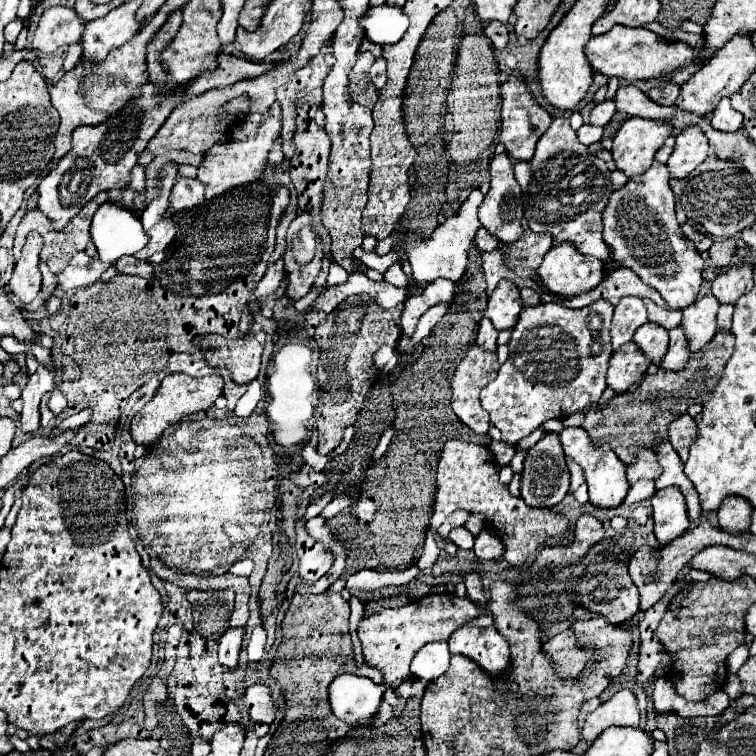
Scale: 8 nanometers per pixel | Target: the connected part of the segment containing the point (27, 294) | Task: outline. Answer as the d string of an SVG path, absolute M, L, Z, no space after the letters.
M29 233L21 257L13 269L9 291L19 295L21 303L31 303L35 295L41 291L41 271L39 271L41 247L43 247L43 237L39 233Z

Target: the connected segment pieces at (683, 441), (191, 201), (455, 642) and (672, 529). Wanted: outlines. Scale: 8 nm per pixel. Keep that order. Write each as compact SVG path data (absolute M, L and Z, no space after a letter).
M685 413L679 419L675 419L673 425L669 425L669 441L675 447L675 451L681 455L681 461L687 459L693 439L697 439L697 423L691 415Z
M179 177L171 189L167 213L177 213L181 209L195 207L205 201L205 189L197 179L183 179Z
M459 627L449 637L451 655L459 653L479 663L491 677L509 669L509 645L495 627Z
M665 487L655 491L651 497L653 519L655 519L655 537L659 545L673 541L689 529L687 507L679 487Z

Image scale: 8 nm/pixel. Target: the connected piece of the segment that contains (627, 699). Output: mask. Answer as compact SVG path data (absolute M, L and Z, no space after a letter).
M623 689L615 693L609 701L601 703L593 713L589 713L581 735L591 745L611 725L623 725L623 727L639 725L639 709L633 691Z

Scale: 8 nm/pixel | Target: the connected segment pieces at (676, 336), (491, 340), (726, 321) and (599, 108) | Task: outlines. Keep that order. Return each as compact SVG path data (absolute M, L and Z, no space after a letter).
M677 325L673 331L669 331L669 337L671 337L671 343L669 343L669 349L667 349L667 355L663 357L661 365L665 369L671 369L671 371L677 371L681 367L685 367L687 359L689 359L689 343L685 339L685 331L681 325Z
M483 317L481 323L479 323L477 343L485 349L495 349L497 347L497 329L493 327L493 323L487 317Z
M719 305L719 313L717 313L717 323L723 331L731 329L731 315L733 315L733 305Z
M605 99L605 101L597 103L591 111L591 125L607 125L609 119L613 117L613 113L615 113L615 101Z

